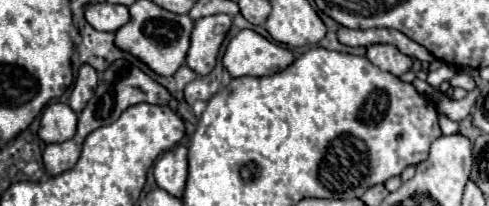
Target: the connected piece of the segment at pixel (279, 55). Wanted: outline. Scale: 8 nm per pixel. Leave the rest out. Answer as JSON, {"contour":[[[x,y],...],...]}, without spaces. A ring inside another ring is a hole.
{"contour":[[[250,29],[240,31],[228,43],[222,57],[222,65],[232,77],[274,75],[284,71],[292,61],[294,55],[288,49],[264,39]]]}

